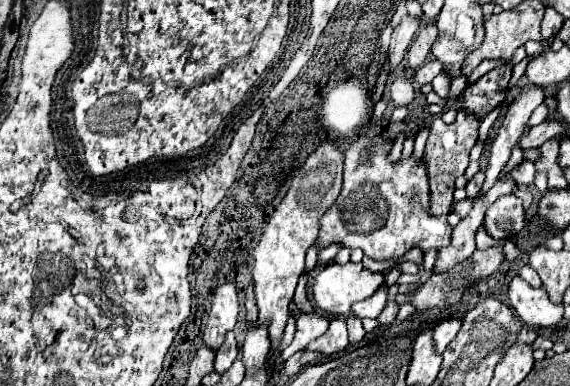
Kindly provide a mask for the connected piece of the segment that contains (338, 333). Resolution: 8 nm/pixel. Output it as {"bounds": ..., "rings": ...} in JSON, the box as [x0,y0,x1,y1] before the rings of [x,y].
{"bounds":[304,318,348,356],"rings":[[[336,318],[330,322],[330,328],[326,330],[324,336],[318,340],[310,342],[304,350],[308,352],[320,352],[324,356],[332,356],[348,346],[348,332],[346,332],[346,322],[344,318]]]}

